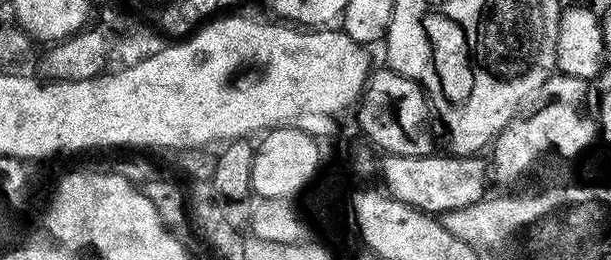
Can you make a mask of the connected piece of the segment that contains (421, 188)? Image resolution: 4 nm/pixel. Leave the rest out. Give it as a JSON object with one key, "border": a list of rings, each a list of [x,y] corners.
{"border":[[[388,155],[382,161],[382,173],[384,169],[384,185],[393,197],[397,197],[402,203],[413,205],[429,215],[443,215],[470,207],[474,203],[485,200],[484,188],[488,185],[488,173],[490,177],[490,165],[483,161],[483,156],[470,157],[436,157],[429,155]]]}

